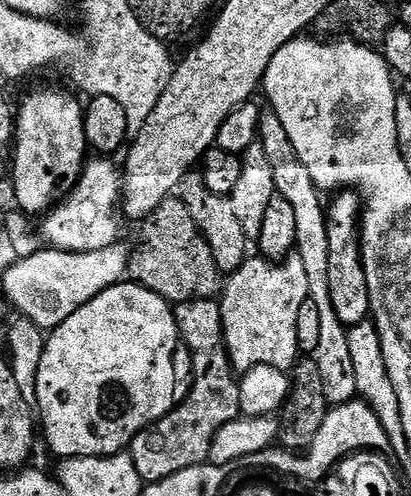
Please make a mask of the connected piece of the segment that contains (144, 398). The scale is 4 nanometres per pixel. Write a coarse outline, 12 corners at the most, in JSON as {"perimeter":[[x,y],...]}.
{"perimeter":[[130,281],[46,336],[60,460],[118,455],[175,407],[172,304]]}

